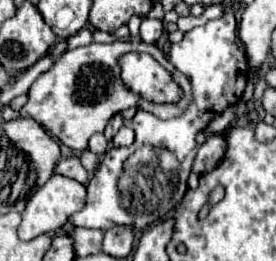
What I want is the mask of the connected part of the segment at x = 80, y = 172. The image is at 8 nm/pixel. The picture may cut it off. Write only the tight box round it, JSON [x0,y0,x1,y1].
[54,158,88,184]

